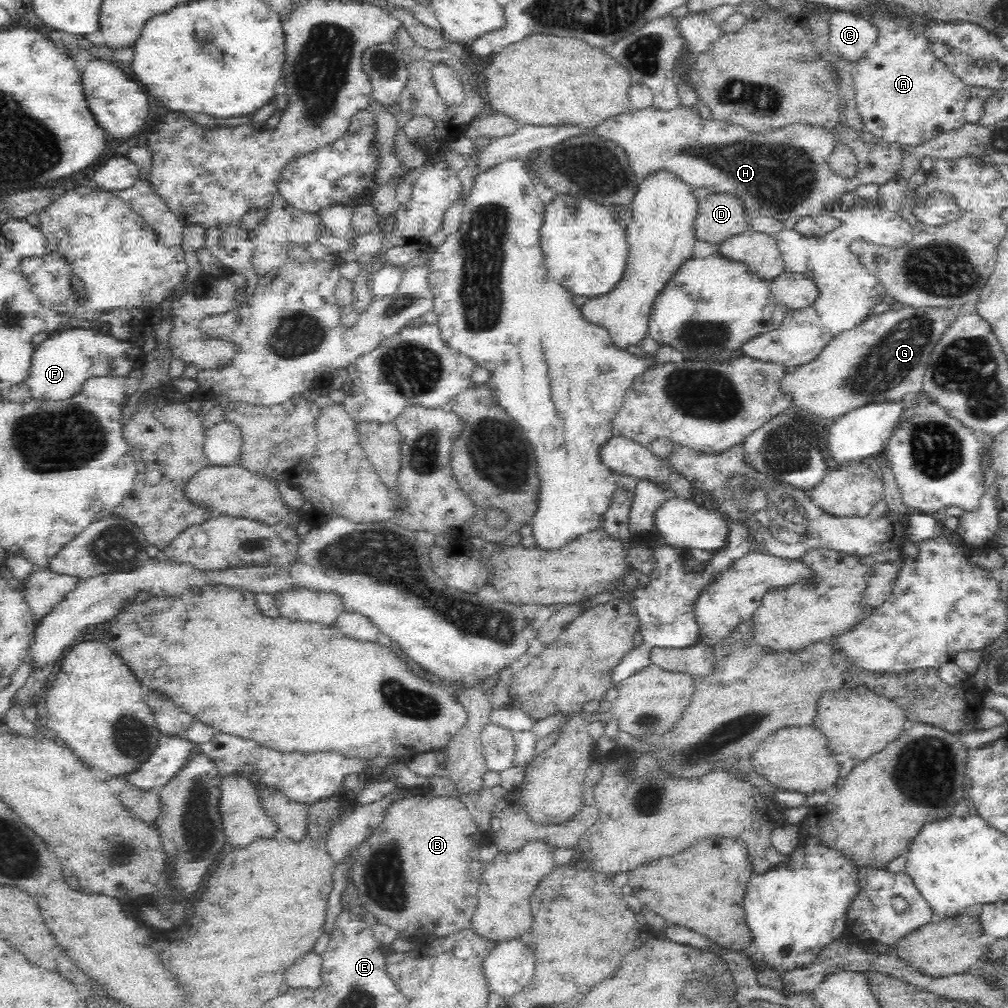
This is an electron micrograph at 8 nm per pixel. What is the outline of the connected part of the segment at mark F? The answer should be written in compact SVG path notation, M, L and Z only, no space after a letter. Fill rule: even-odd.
M84 327L64 328L52 336L42 337L40 349L33 359L33 368L23 384L30 389L32 399L40 402L67 401L80 393L84 382L95 376L120 376L137 368L143 354L133 343L118 341L113 333L84 330Z

